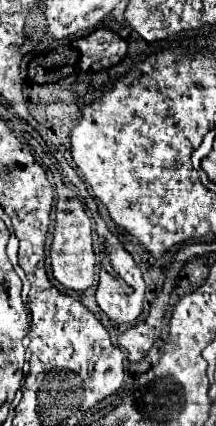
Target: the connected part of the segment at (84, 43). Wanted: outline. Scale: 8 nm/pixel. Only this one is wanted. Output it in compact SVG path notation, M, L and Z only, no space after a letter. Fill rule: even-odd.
M97 29L89 33L87 37L75 39L71 43L79 53L79 69L81 71L101 71L117 65L125 53L127 53L127 43L113 33L111 29ZM101 51L101 57L99 57Z

